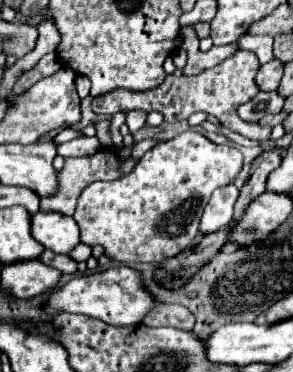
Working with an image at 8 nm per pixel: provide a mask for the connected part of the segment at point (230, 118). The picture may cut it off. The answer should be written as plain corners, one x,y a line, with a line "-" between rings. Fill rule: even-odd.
237,51
229,59
219,63
217,67
213,67
213,69
209,69
197,77
167,75
159,87
149,89
149,91
135,93
129,89
115,89
113,93
107,93
105,97
95,97
93,99
93,111
95,113
107,113
107,115
113,115
119,111
133,111
133,109
143,109
147,113
159,111
159,113
163,113
165,121
185,121
185,119
189,119
189,115
203,111
207,115
217,117
217,121
221,125
229,127
231,131
237,131
243,137
257,139
257,141
265,143
269,139
269,133
271,133
269,127
249,125
237,117
237,107
257,95
257,85
253,85
253,77
255,77
257,69
259,69
259,61
253,53

